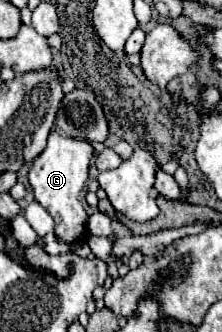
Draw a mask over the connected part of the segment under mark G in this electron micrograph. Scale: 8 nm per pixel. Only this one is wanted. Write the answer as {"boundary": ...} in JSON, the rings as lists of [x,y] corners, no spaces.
{"boundary":[[[53,130],[49,134],[47,148],[33,160],[29,170],[29,182],[35,192],[35,200],[51,214],[55,222],[55,236],[65,244],[81,242],[87,238],[85,224],[89,220],[89,214],[83,208],[83,204],[77,200],[77,196],[87,182],[87,172],[93,156],[95,150],[87,140],[65,138]]]}

